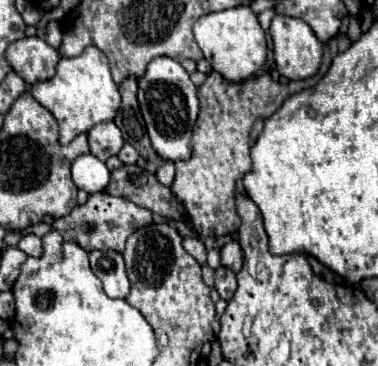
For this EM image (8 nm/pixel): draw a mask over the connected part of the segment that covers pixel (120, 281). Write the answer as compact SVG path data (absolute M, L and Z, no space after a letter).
M90 251L90 267L102 281L110 299L126 299L130 293L130 281L126 277L124 259L116 251Z

